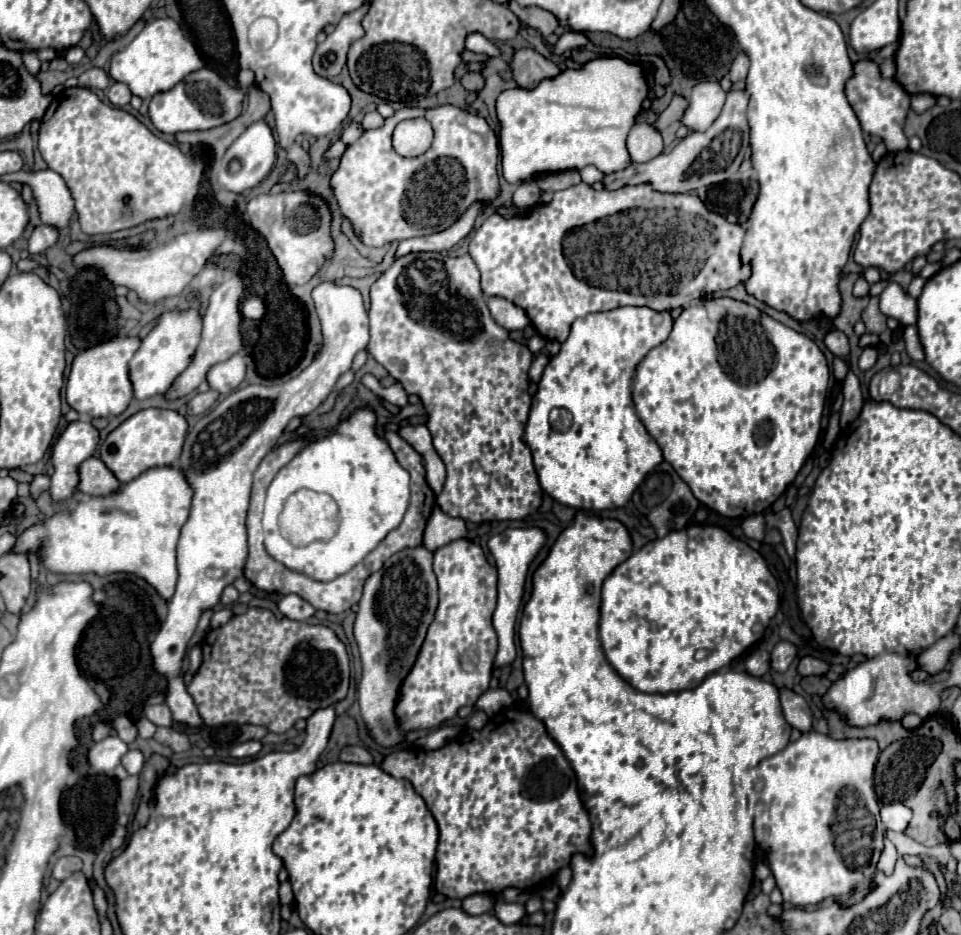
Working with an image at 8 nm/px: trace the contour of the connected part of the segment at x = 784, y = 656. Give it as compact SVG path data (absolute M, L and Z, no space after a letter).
M779 642L771 652L771 668L777 672L785 672L797 656L797 646L791 642Z

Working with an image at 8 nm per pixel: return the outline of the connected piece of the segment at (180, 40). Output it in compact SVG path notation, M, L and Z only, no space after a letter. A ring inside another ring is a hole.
M159 18L149 22L125 50L113 54L109 76L117 82L125 82L135 96L151 98L159 92L169 92L185 76L203 66L205 60L197 52L195 44L185 38L181 26L171 18Z

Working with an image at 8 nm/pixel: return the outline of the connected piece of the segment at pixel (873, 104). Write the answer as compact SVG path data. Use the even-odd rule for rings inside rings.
M863 58L853 64L853 76L845 84L845 96L855 114L859 114L859 122L865 134L883 138L889 152L907 150L907 138L903 134L903 126L911 110L911 96L895 78L881 76L881 64L877 60Z

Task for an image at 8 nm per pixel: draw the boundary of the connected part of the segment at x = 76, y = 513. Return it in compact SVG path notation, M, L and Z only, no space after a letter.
M179 466L151 468L141 476L137 476L135 480L131 480L129 484L121 484L119 490L113 494L87 496L83 500L77 500L73 506L59 510L51 518L31 524L27 530L23 530L17 536L9 552L27 554L27 556L33 554L41 560L41 564L45 564L49 572L59 576L91 574L91 572L97 576L107 576L115 572L135 574L145 582L149 582L163 600L171 600L175 592L175 582L177 582L175 548L181 534L181 526L187 522L191 500L193 500L193 488Z

